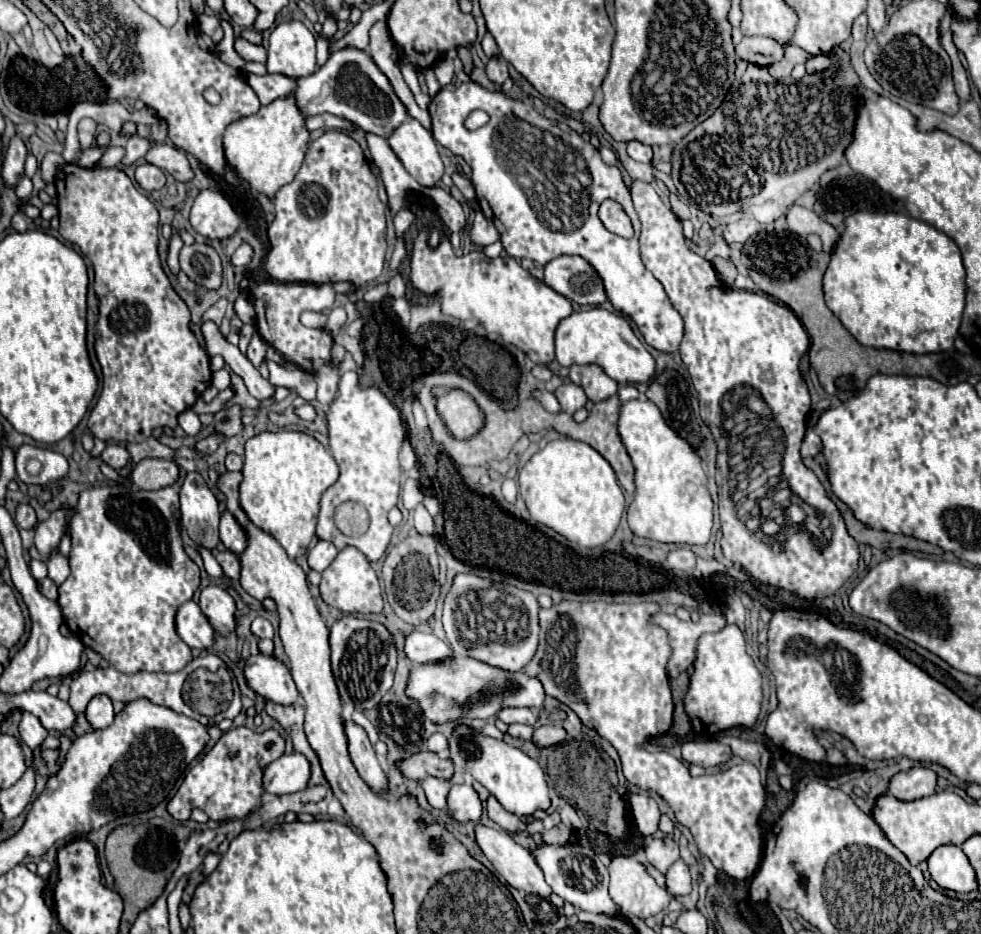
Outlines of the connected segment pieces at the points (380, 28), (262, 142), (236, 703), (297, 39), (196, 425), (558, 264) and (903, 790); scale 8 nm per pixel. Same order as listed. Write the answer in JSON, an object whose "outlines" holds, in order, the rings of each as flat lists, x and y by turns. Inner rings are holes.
{"outlines":[[[378,21,373,24,373,28,369,32,369,38,369,54,371,54,371,58,377,64,377,68,387,76,387,80,393,86,397,98,407,108,407,114,411,118,419,120,427,130,431,130,429,112,421,110,415,104,415,98,413,98,411,90,407,88,407,84,405,84,403,76,401,76,399,64,395,64,395,56,399,56,399,54,397,54,395,44,391,44,391,36,387,36,387,23,385,21]],[[289,94,273,100,267,106,261,106,257,114,229,124,223,136,223,146,227,162,239,172,249,188,273,198,275,192,283,184,289,184,301,168,309,144,309,134,311,132,305,126,305,116,297,108,295,96]],[[233,683,233,692,234,696,231,701,231,704,229,705,229,708,226,711,221,712,220,721,225,718,233,720,242,710,243,706,241,701,241,692,237,683]],[[299,20,281,22,269,36,269,50,267,50,267,72,281,72,293,78,307,76,315,72,315,36,307,30,307,26]],[[187,410,179,416,179,426,183,428,183,432,187,436,197,436,201,432,201,422,199,422,199,416,193,412,193,410]],[[559,256,547,262,543,282,579,306,607,302,599,274,581,256]],[[913,766,913,768,909,768,905,772,897,772,893,776,889,780,887,792,897,800,909,802,909,800,931,796,935,792,935,784,937,784,937,774,931,768]]]}

